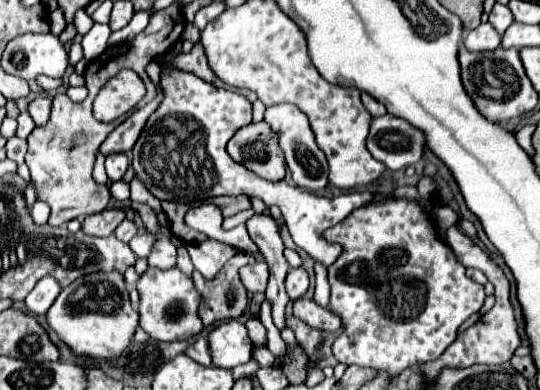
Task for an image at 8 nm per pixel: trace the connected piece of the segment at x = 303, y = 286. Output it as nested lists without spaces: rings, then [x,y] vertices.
[[[303,266],[299,268],[291,268],[287,278],[285,278],[285,290],[287,290],[287,296],[291,300],[297,300],[301,298],[309,288],[309,274]]]

